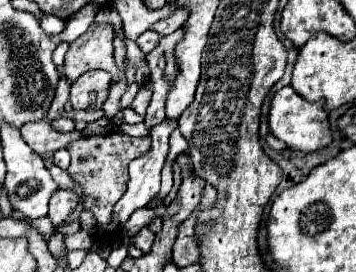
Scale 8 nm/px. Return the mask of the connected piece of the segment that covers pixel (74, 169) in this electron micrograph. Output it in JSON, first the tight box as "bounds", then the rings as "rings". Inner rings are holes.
{"bounds":[68,130,150,232],"rings":[[[112,130],[108,134],[98,134],[98,136],[86,136],[68,146],[68,152],[72,154],[68,174],[84,192],[82,206],[94,214],[96,232],[108,232],[112,224],[112,208],[120,200],[120,196],[126,192],[128,164],[134,158],[144,156],[148,150],[150,150],[150,136],[132,138],[118,130]]]}

